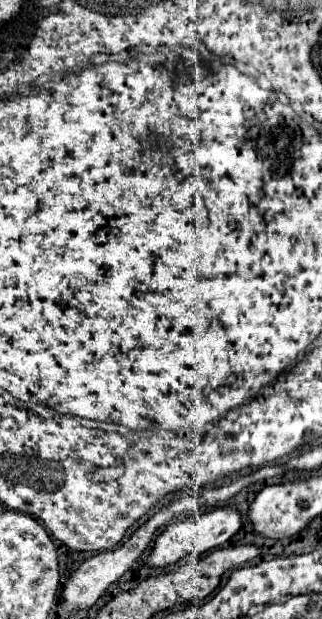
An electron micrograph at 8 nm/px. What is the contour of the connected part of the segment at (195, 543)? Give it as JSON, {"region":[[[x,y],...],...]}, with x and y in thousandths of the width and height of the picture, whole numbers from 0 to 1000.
{"region":[[[683,819],[683,822],[658,822],[646,829],[627,832],[602,832],[584,835],[571,842],[553,842],[528,851],[516,851],[516,858],[484,871],[472,893],[453,903],[453,916],[460,919],[491,919],[491,916],[522,916],[534,910],[553,910],[565,900],[596,897],[596,900],[621,900],[652,887],[671,887],[677,880],[702,877],[720,864],[733,864],[733,858],[745,855],[745,829],[720,819]]]}

